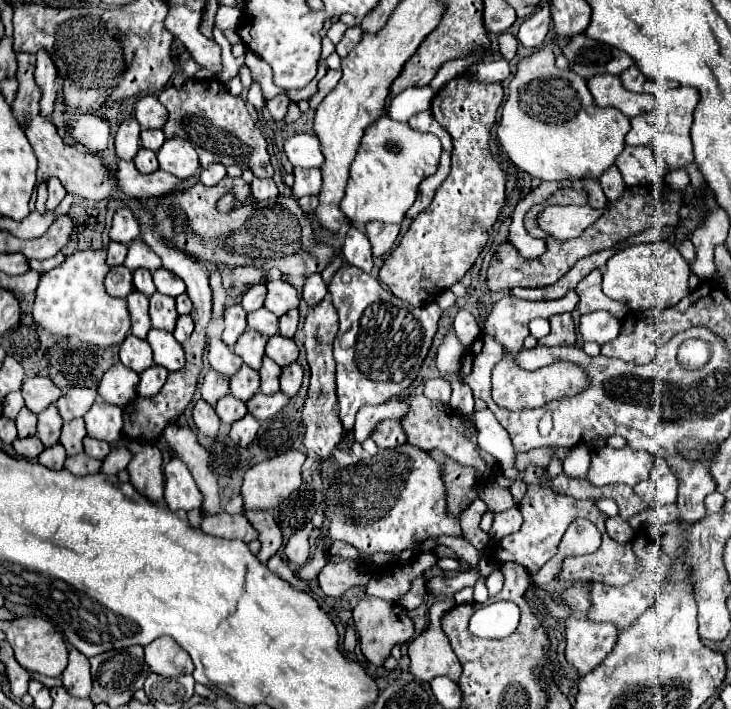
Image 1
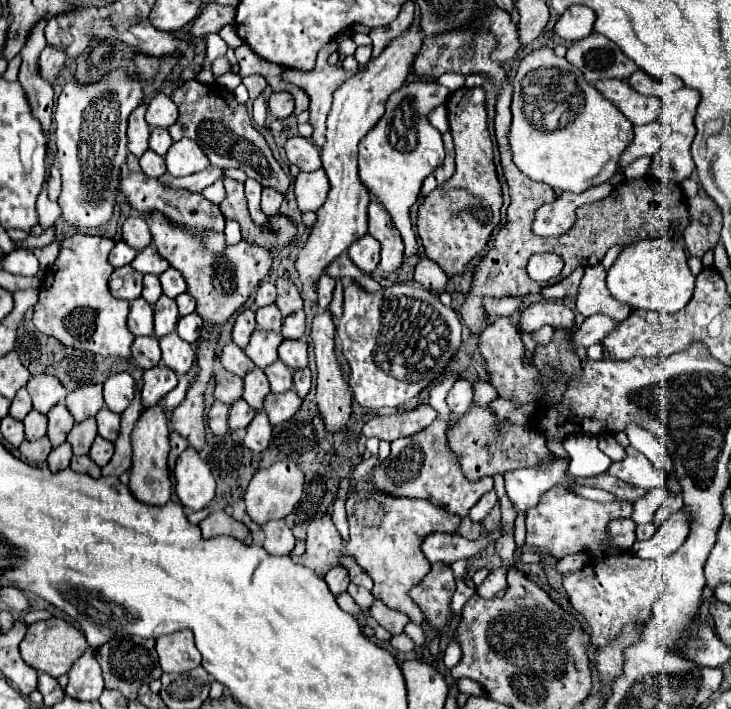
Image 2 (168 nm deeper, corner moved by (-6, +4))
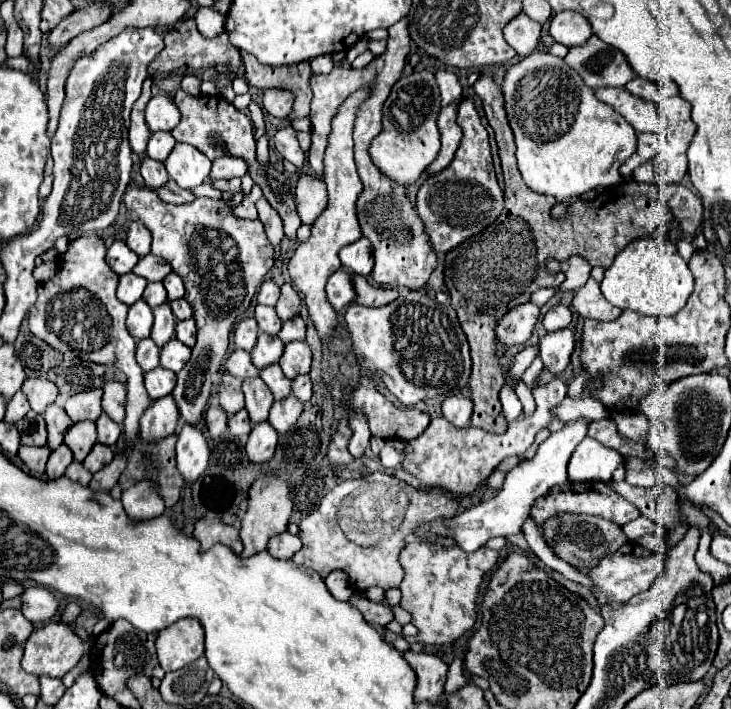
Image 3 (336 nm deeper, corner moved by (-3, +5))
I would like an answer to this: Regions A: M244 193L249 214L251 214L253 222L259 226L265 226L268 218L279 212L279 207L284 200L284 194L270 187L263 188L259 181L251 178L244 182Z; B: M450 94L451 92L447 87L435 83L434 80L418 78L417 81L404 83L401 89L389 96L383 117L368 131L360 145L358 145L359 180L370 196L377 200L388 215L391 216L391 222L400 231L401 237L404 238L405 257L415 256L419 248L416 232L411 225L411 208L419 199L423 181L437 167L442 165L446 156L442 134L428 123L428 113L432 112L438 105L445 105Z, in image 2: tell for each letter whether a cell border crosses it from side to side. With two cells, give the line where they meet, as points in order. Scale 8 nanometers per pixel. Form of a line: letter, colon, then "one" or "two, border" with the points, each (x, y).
A: two, border (264, 188), (261, 191), (259, 205), (267, 218)
B: one

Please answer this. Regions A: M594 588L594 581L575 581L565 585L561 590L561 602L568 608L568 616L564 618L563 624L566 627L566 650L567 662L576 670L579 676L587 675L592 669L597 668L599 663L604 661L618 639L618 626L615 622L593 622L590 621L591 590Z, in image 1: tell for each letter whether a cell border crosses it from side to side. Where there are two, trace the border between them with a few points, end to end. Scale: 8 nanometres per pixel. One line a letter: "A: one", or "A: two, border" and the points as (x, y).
A: one

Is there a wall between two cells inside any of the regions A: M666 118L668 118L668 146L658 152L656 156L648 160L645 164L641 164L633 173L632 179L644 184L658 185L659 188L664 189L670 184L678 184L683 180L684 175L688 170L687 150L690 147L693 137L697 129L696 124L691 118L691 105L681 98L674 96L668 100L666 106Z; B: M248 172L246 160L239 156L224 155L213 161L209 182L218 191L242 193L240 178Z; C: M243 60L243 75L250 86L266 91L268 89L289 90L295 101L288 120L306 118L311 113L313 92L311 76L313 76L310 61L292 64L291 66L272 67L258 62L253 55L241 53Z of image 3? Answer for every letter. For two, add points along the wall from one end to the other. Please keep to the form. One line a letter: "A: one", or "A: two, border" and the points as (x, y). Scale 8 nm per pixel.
A: one
B: two, border (239, 178), (236, 176), (216, 178), (210, 182)
C: one

